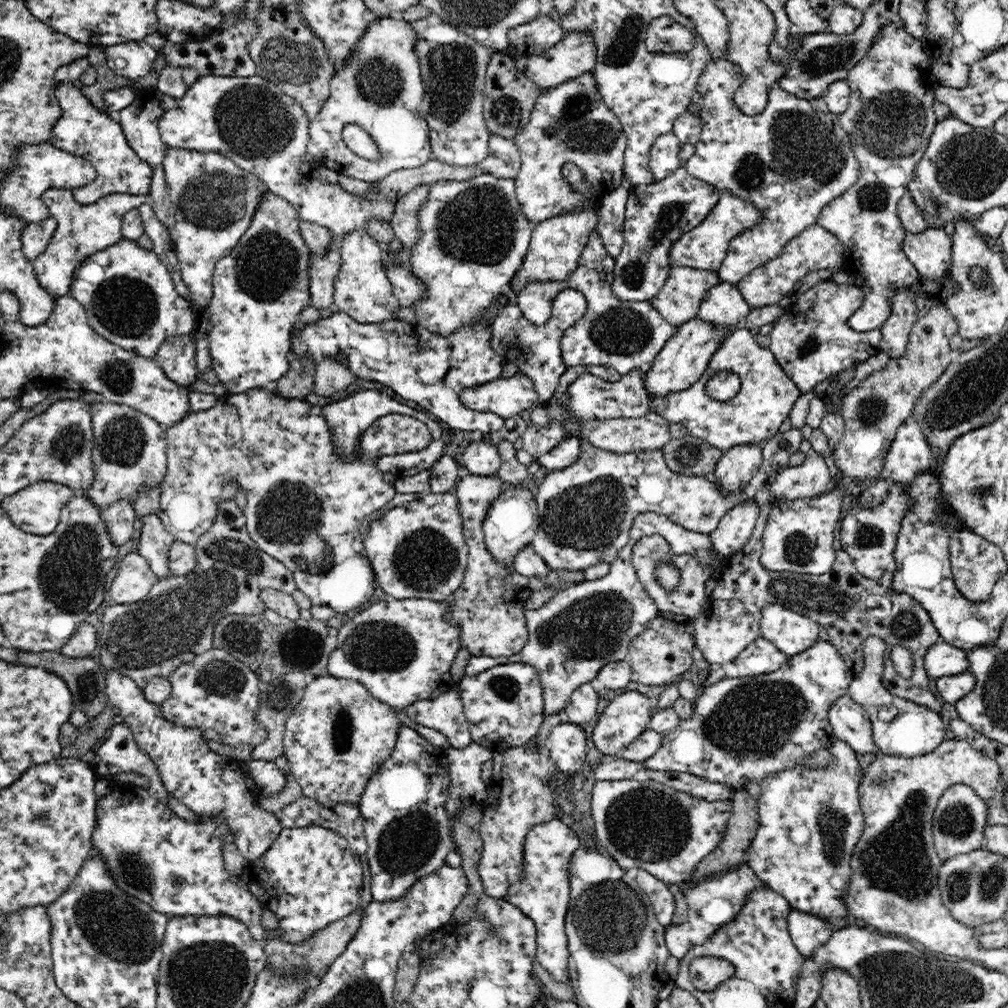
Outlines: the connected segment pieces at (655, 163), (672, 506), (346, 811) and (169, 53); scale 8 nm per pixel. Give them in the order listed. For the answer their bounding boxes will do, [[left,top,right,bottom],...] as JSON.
[[649,132,681,182],[531,436,755,570],[278,796,367,855],[162,20,259,76]]

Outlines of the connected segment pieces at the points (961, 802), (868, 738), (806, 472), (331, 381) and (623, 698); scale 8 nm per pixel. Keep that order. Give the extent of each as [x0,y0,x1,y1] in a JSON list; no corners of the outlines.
[[933,784,986,860],[828,695,881,755],[769,448,832,500],[313,356,355,396],[592,691,654,758]]

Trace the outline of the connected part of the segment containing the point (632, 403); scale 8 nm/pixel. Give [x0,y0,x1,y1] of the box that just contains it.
[565,368,651,423]

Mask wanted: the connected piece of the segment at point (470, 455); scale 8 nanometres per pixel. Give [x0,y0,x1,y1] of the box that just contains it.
[463,442,501,475]

